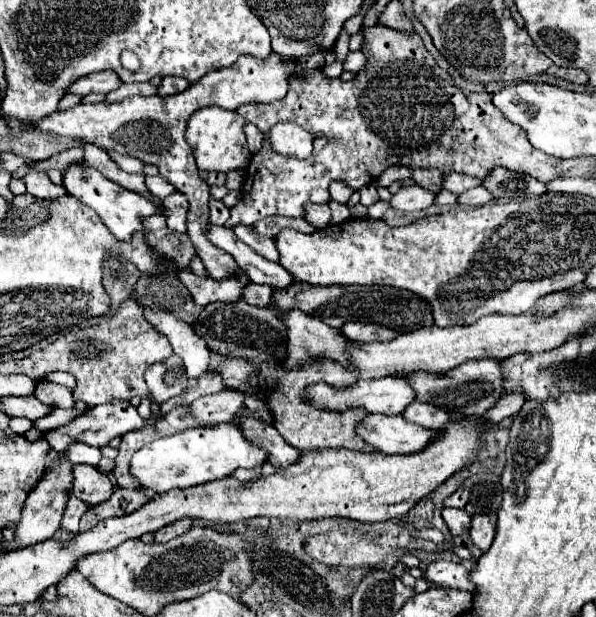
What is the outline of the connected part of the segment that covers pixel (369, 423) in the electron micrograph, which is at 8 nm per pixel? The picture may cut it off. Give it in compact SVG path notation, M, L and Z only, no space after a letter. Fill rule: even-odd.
M370 414L356 424L356 434L384 454L412 454L424 448L436 432L428 432L418 424L412 424L398 416Z

